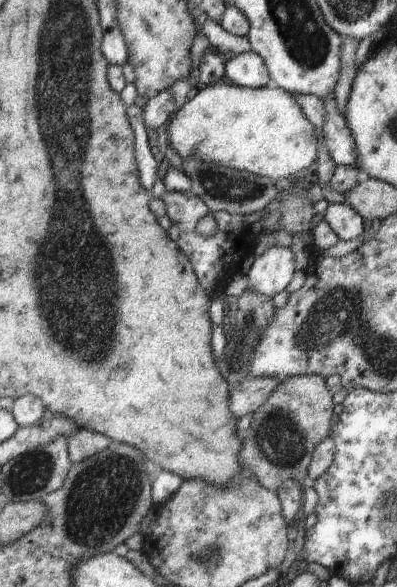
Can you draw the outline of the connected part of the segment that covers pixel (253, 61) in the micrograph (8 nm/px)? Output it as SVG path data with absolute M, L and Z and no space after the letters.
M252 51L232 55L223 63L223 72L231 84L246 88L263 88L269 80L264 62Z

